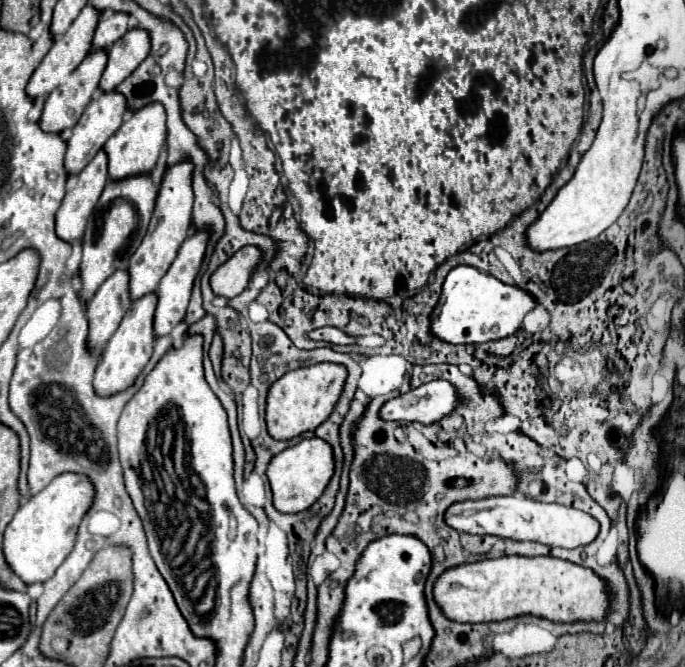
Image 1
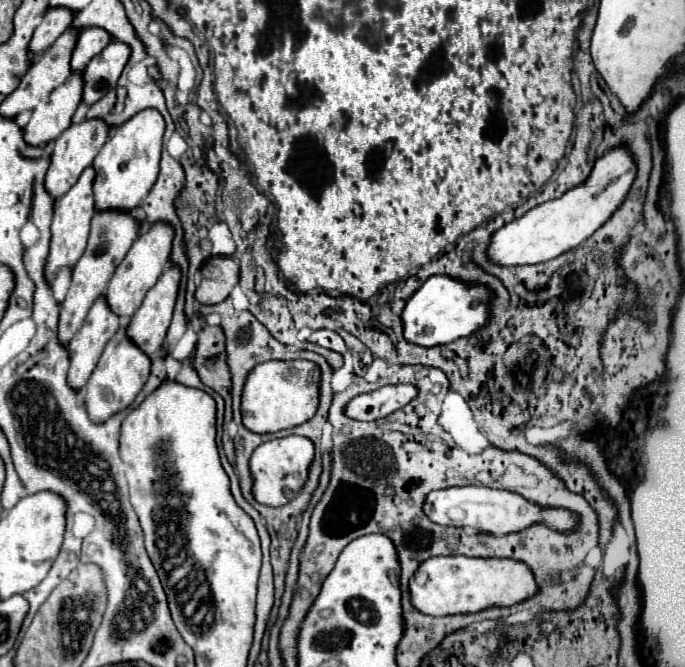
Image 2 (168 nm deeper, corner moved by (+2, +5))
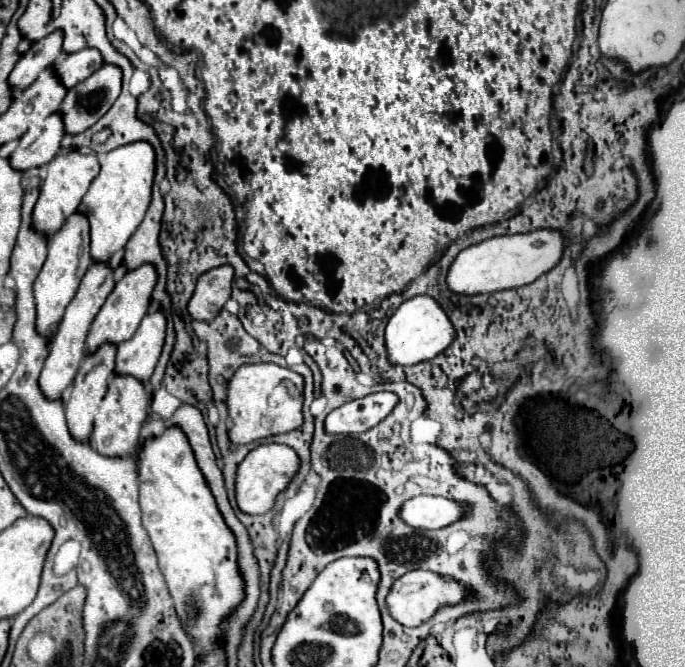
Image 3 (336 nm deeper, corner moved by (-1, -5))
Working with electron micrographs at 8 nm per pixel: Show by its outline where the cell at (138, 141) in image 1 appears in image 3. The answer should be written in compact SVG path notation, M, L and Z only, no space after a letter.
M147 142L119 146L99 156L101 172L83 196L77 212L85 214L91 226L91 258L93 262L109 262L111 256L125 248L133 232L143 220L151 202L151 186L155 176L155 152Z

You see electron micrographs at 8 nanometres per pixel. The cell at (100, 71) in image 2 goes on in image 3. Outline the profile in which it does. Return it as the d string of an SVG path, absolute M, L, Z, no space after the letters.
M101 66L95 74L91 74L87 80L79 82L79 86L71 88L59 108L59 114L63 118L65 134L81 134L87 128L91 128L117 100L121 92L121 70L117 66Z

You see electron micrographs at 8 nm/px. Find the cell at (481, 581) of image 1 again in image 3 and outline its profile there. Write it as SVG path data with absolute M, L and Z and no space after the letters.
M411 570L411 572L399 576L393 582L385 602L387 602L387 610L389 610L391 618L395 618L399 624L403 624L403 626L419 626L425 620L429 620L439 610L439 606L457 604L457 602L465 600L467 594L469 592L455 580L437 576L437 574L427 572L427 570Z

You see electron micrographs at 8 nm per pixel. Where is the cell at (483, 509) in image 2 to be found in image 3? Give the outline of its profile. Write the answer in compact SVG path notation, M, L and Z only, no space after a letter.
M415 496L403 502L397 516L413 528L443 528L463 516L465 506L441 496Z

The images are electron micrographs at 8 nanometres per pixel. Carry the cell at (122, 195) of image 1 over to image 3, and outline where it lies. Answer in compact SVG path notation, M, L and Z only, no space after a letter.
M95 262L89 266L87 274L83 276L79 290L75 294L75 298L71 300L71 304L65 310L65 316L57 328L57 334L51 338L49 344L49 356L43 364L41 376L39 376L39 390L43 392L45 398L49 400L59 400L65 392L65 388L73 382L81 360L83 360L83 346L85 346L85 338L87 338L87 330L95 318L95 314L101 310L105 298L111 294L115 282L113 282L113 270L109 268L107 262Z

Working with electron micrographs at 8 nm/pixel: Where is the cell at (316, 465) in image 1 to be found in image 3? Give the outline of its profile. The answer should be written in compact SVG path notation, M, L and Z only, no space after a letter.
M261 444L253 448L237 466L237 478L235 478L235 498L237 506L245 514L265 514L271 510L275 496L287 486L287 482L295 476L299 468L297 454L283 444Z

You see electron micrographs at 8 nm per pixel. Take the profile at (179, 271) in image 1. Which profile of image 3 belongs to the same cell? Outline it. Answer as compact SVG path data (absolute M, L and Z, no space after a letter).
M155 310L155 314L147 314L141 320L131 340L121 342L117 346L115 374L133 376L139 382L147 384L161 356L163 340L165 340L165 318L163 314L159 314L159 310Z

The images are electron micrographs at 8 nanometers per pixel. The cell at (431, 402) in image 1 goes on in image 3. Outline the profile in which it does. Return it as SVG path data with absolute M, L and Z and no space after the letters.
M391 392L369 394L341 404L325 418L327 434L357 434L377 426L397 404L397 396Z

